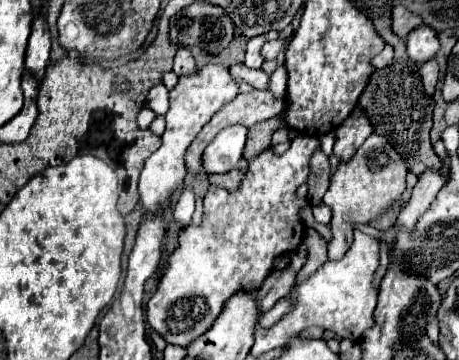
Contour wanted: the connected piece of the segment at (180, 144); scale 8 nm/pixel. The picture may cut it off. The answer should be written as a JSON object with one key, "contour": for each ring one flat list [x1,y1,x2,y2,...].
{"contour":[[206,63,190,75,180,75,176,87,170,91,170,109,166,113,166,131,162,135,162,145,150,155,146,167,140,175,140,201,146,213,170,213,170,201,174,191,182,185,186,167,184,153,200,129,212,119,212,115,238,95,238,85,232,79,226,65]]}

